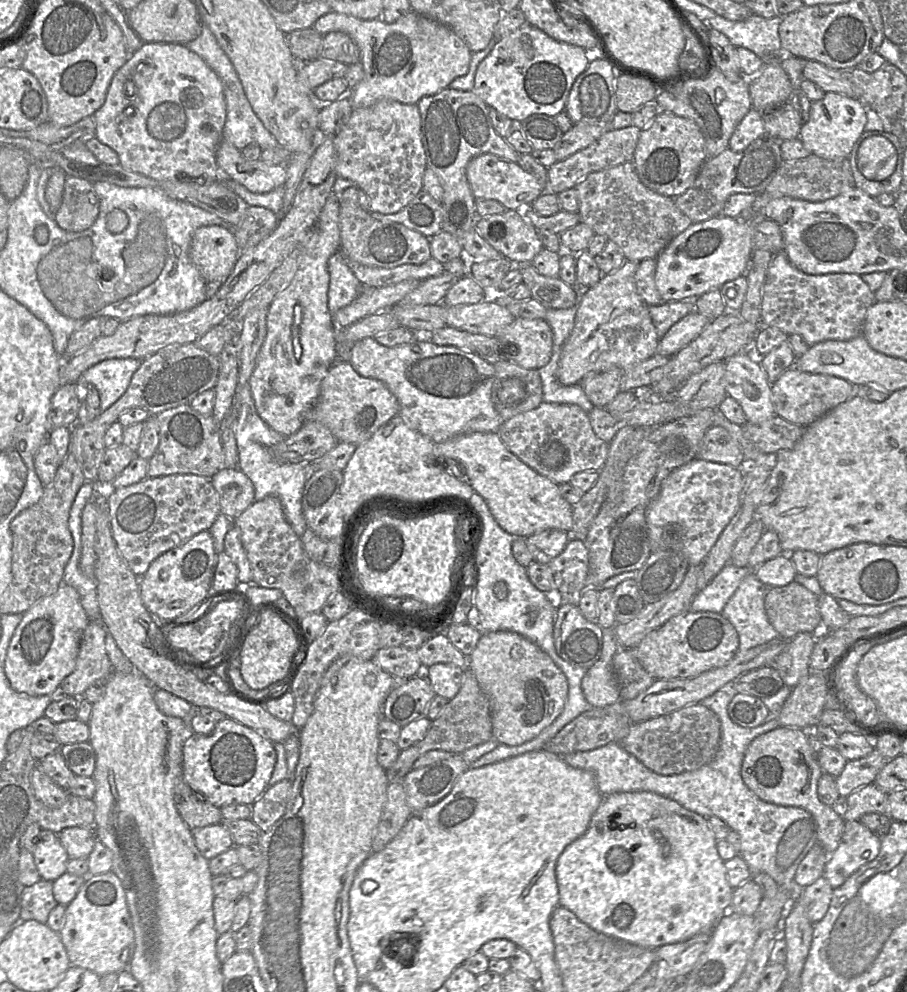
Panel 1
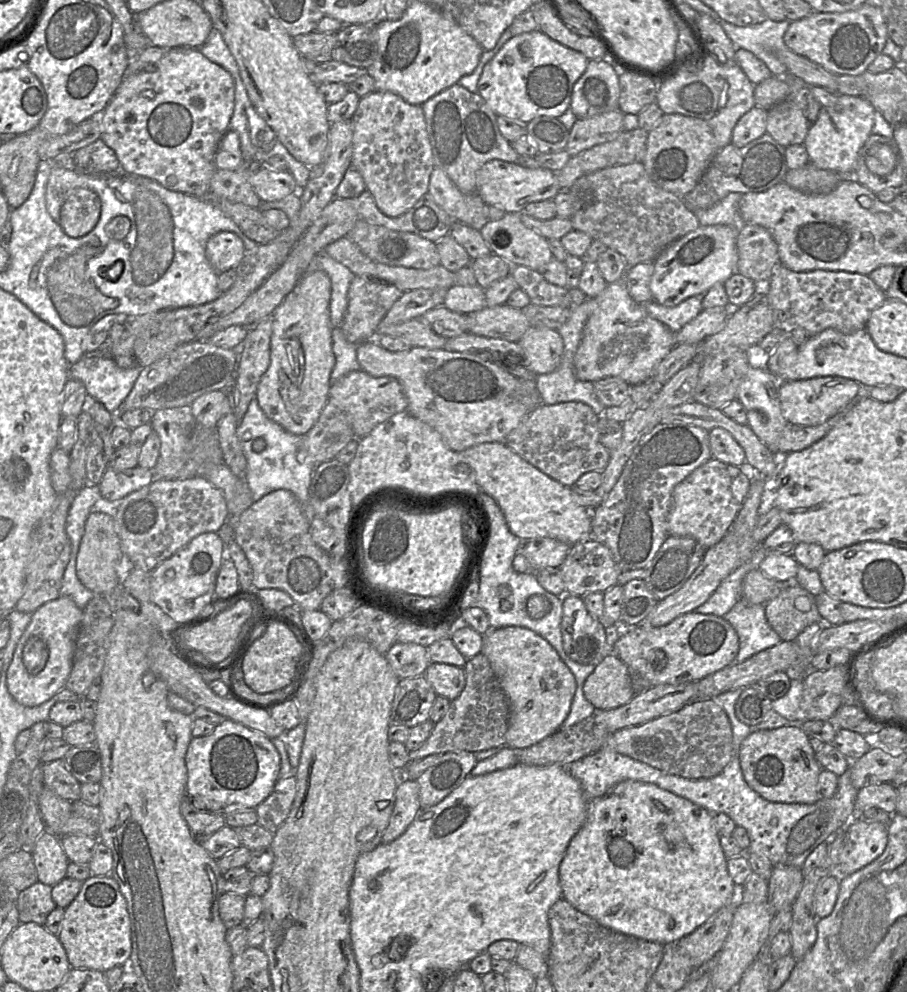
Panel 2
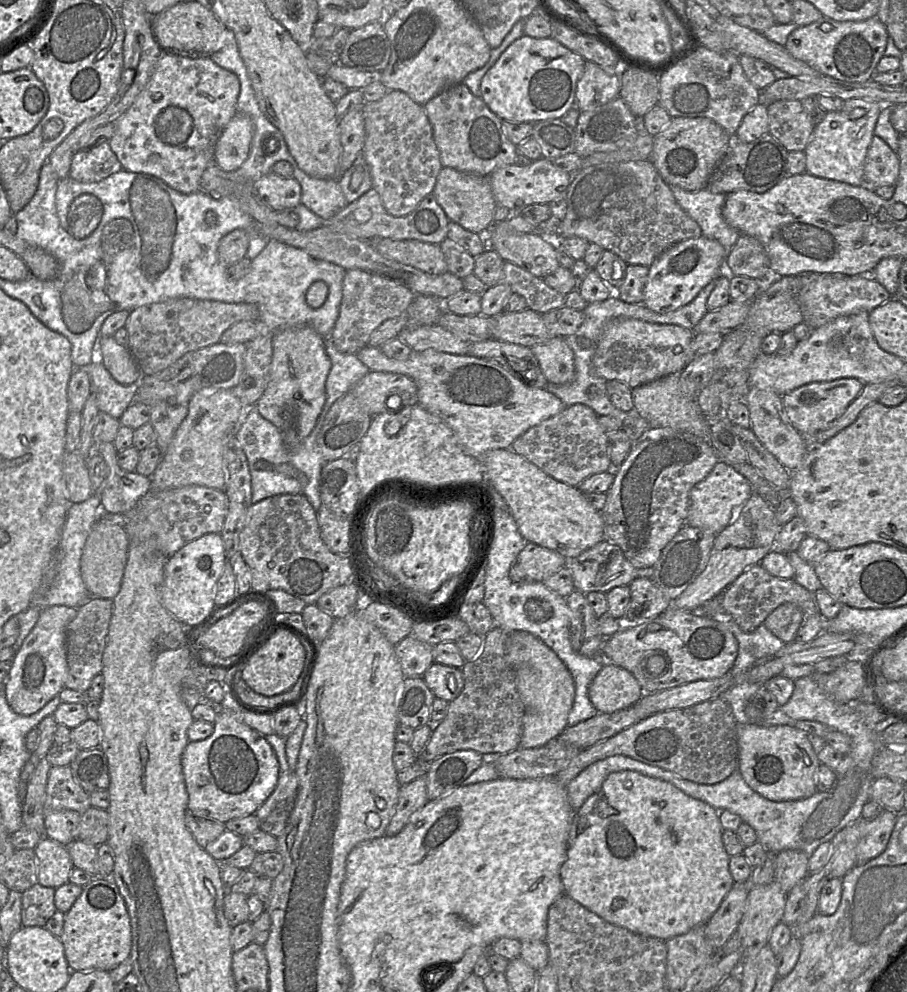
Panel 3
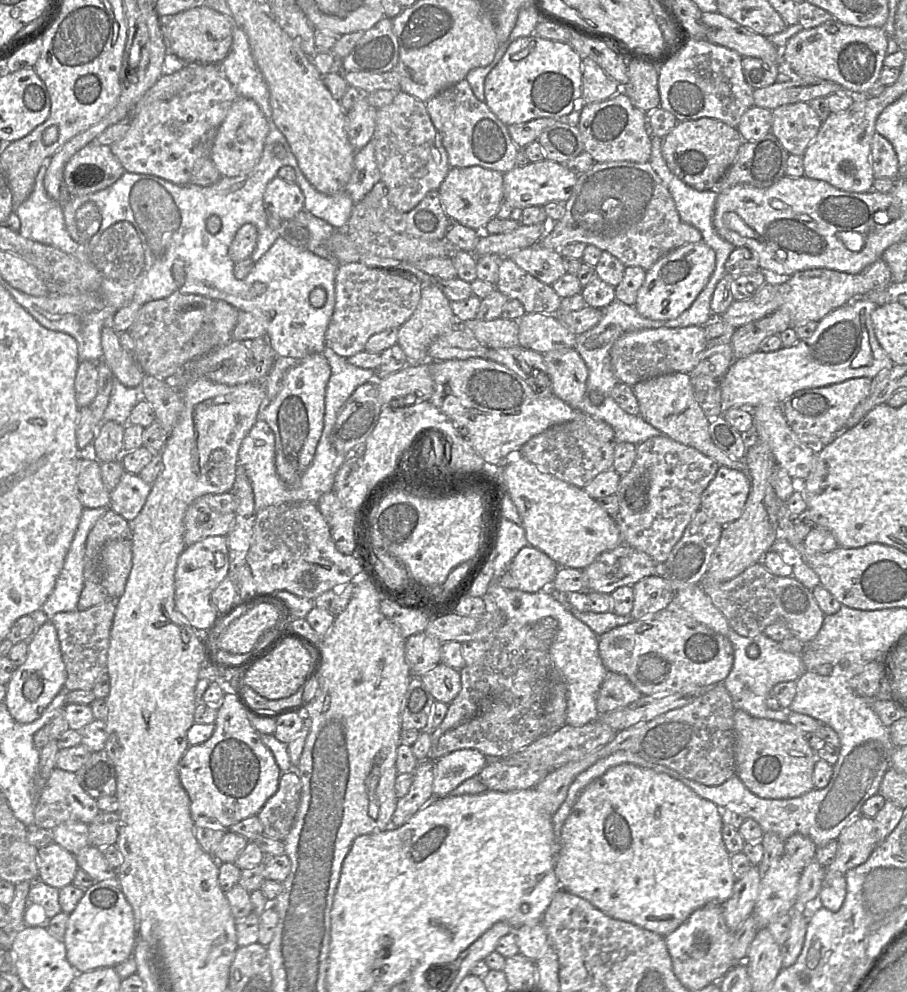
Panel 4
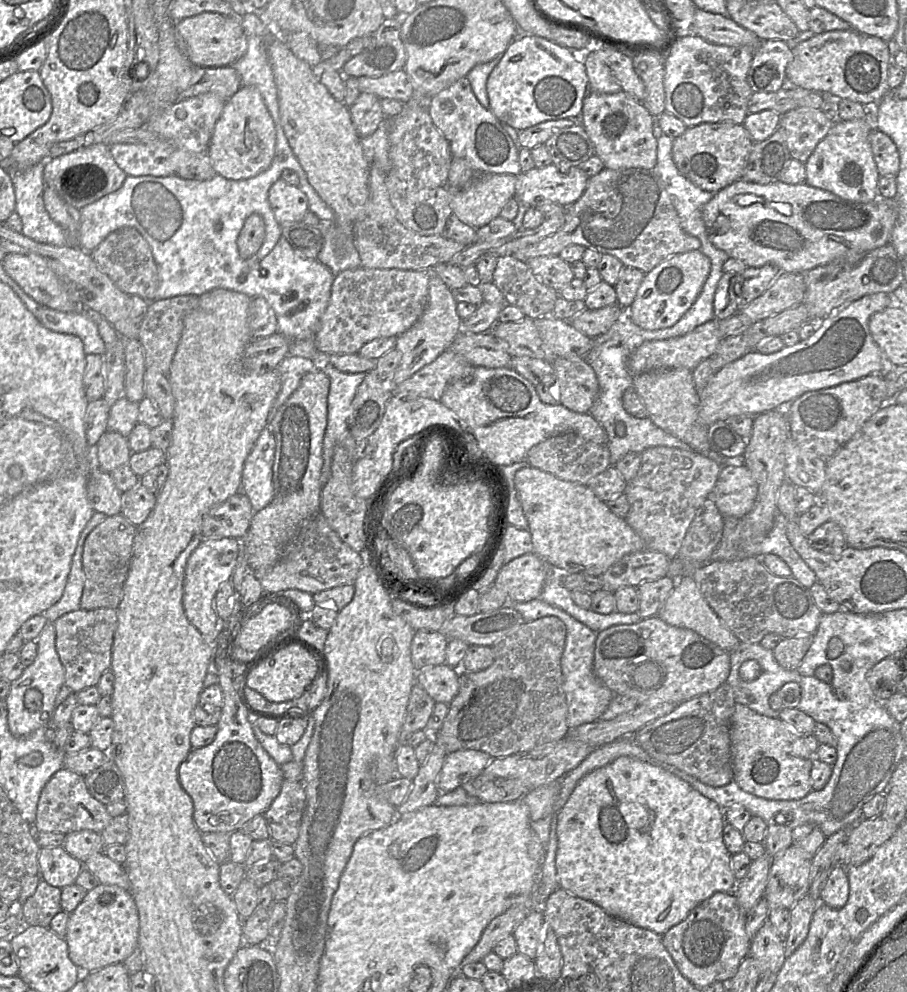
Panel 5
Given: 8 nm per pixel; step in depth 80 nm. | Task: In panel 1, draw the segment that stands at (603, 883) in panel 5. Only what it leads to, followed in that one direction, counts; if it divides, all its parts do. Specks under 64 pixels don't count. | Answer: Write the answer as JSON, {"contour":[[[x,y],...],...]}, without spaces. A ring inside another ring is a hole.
{"contour":[[[647,791],[617,792],[603,796],[587,831],[570,843],[557,860],[556,879],[560,896],[559,904],[572,911],[592,929],[641,947],[657,949],[664,945],[686,941],[699,933],[712,930],[731,909],[734,889],[728,882],[725,861],[720,857],[716,844],[717,839],[709,825],[708,818],[684,808],[672,799]]]}

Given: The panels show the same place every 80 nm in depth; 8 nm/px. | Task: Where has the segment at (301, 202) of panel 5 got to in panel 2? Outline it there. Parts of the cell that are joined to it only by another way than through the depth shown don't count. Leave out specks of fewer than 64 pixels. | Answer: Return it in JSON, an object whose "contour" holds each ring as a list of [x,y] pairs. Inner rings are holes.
{"contour":[[[262,164],[249,177],[250,184],[262,201],[272,202],[297,193],[296,181],[289,171],[276,172]]]}

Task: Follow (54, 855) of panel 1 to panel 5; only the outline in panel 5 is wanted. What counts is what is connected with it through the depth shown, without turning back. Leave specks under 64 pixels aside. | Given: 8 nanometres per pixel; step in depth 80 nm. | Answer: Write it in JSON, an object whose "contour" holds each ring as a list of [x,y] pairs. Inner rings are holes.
{"contour":[[[62,846],[41,848],[39,875],[51,886],[64,888],[75,884],[84,869],[83,863],[70,855]]]}

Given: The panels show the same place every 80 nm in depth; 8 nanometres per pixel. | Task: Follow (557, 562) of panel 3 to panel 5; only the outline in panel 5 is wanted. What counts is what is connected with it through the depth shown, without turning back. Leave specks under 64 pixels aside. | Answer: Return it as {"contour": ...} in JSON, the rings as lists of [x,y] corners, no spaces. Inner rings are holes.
{"contour":[[[530,552],[504,564],[494,586],[507,593],[509,602],[528,602],[539,598],[544,586],[545,561]]]}

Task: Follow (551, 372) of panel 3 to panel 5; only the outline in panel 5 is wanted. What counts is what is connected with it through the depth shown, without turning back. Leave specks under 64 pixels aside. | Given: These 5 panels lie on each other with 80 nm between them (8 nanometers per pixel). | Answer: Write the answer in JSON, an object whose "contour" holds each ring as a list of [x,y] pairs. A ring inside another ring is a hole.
{"contour":[[[563,357],[555,358],[551,365],[560,404],[576,413],[588,413],[599,395],[599,383],[591,366],[585,360]]]}

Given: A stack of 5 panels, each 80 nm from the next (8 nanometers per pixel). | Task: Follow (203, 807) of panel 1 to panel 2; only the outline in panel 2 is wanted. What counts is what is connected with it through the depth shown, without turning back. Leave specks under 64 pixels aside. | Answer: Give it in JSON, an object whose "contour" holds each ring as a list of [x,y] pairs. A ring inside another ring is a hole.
{"contour":[[[187,794],[181,802],[180,810],[191,832],[199,841],[210,837],[226,825],[222,814],[197,809]]]}

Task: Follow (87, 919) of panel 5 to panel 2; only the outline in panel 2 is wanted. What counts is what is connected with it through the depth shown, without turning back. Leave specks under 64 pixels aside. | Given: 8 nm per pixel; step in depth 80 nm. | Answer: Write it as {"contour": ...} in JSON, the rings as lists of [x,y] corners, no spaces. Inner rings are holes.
{"contour":[[[111,875],[90,876],[82,883],[78,895],[64,911],[58,939],[66,951],[71,968],[106,972],[118,966],[129,967],[132,951],[131,922],[126,899],[121,893],[118,883]]]}

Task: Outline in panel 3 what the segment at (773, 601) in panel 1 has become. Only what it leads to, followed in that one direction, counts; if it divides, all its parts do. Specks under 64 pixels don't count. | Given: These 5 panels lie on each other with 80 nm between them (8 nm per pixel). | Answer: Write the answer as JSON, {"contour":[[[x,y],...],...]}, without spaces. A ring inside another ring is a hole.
{"contour":[[[784,603],[773,610],[765,619],[764,625],[784,643],[795,641],[796,633],[803,621],[799,607]]]}

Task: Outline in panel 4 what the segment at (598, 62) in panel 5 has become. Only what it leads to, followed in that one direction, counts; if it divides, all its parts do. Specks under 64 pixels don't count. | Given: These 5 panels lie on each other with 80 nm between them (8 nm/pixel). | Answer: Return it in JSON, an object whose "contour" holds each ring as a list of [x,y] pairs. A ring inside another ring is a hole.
{"contour":[[[582,59],[581,102],[590,104],[602,102],[622,91],[622,86],[592,59]]]}

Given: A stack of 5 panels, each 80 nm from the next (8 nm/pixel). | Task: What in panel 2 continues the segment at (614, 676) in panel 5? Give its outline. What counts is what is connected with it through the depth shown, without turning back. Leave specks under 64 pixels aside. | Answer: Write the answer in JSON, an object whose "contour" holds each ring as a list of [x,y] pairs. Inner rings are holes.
{"contour":[[[688,612],[670,623],[652,627],[635,625],[623,628],[623,634],[614,646],[614,652],[630,669],[651,686],[699,681],[729,665],[739,651],[738,635],[734,628],[720,616]]]}

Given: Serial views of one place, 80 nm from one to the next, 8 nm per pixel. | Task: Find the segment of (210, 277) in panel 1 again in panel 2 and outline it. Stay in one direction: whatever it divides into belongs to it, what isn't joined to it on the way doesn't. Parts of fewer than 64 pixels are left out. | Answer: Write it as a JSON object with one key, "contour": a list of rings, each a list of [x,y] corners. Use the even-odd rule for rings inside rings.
{"contour":[[[221,231],[208,239],[205,253],[212,268],[222,273],[237,267],[245,255],[245,247],[237,234]]]}

